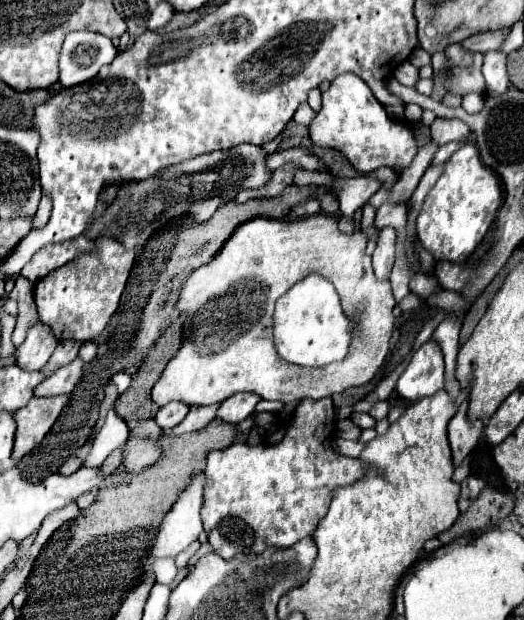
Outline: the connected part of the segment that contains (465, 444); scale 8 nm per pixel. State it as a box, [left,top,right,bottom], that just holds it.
[448,400,482,466]

